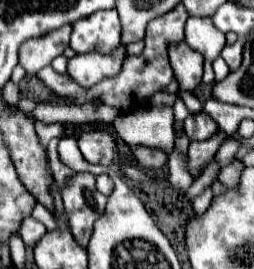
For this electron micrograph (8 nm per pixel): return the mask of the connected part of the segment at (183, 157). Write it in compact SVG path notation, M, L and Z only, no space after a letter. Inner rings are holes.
M185 133L178 134L175 138L175 148L169 154L169 182L173 188L177 188L181 194L185 194L193 182L189 170L187 170L187 146L189 138Z

